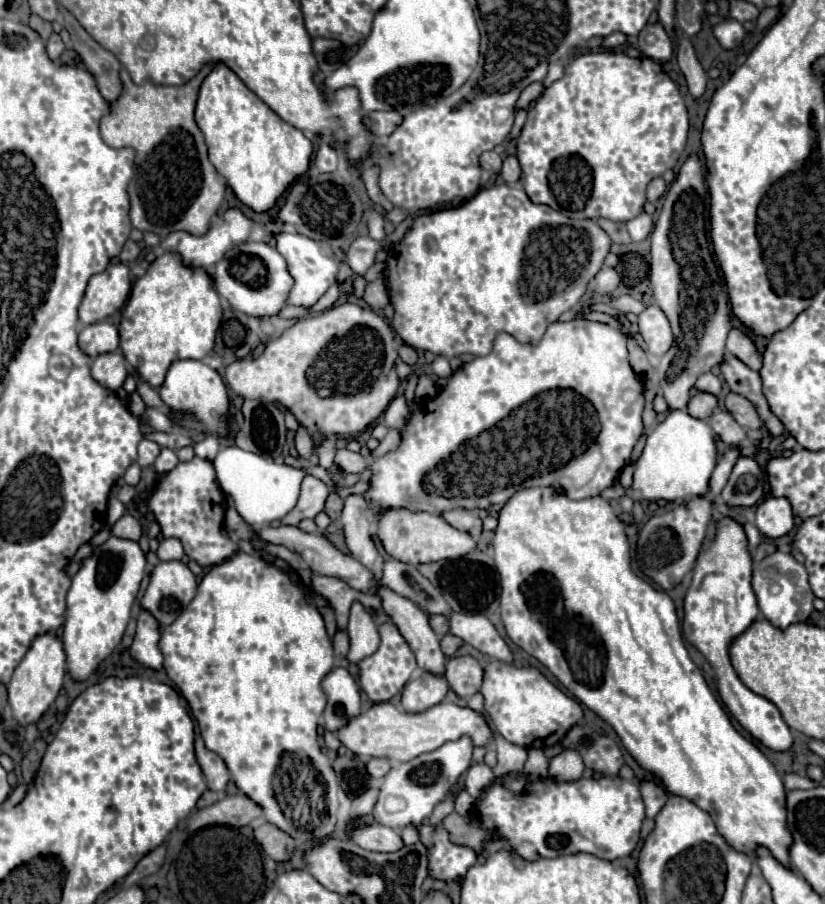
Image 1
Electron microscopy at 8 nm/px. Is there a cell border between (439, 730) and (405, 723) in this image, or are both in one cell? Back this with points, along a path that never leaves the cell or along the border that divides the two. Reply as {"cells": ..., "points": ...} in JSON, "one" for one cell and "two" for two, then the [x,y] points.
{"cells":"one","points":[[422,731]]}

